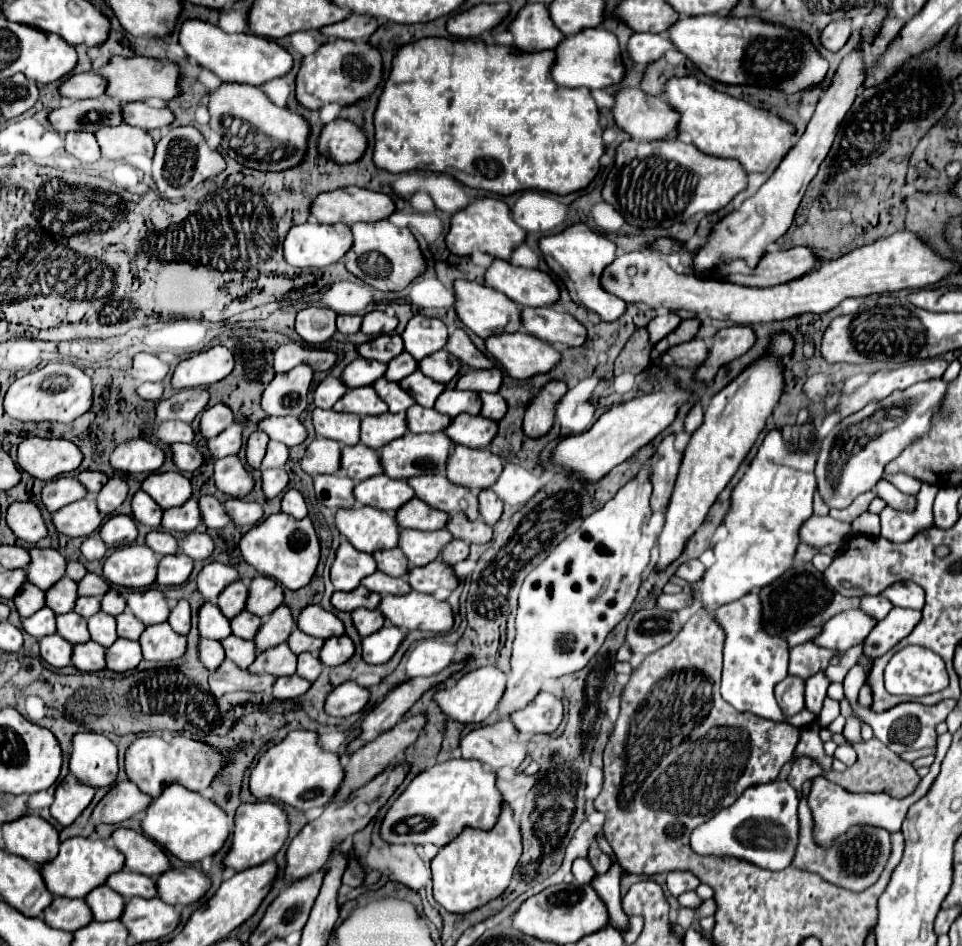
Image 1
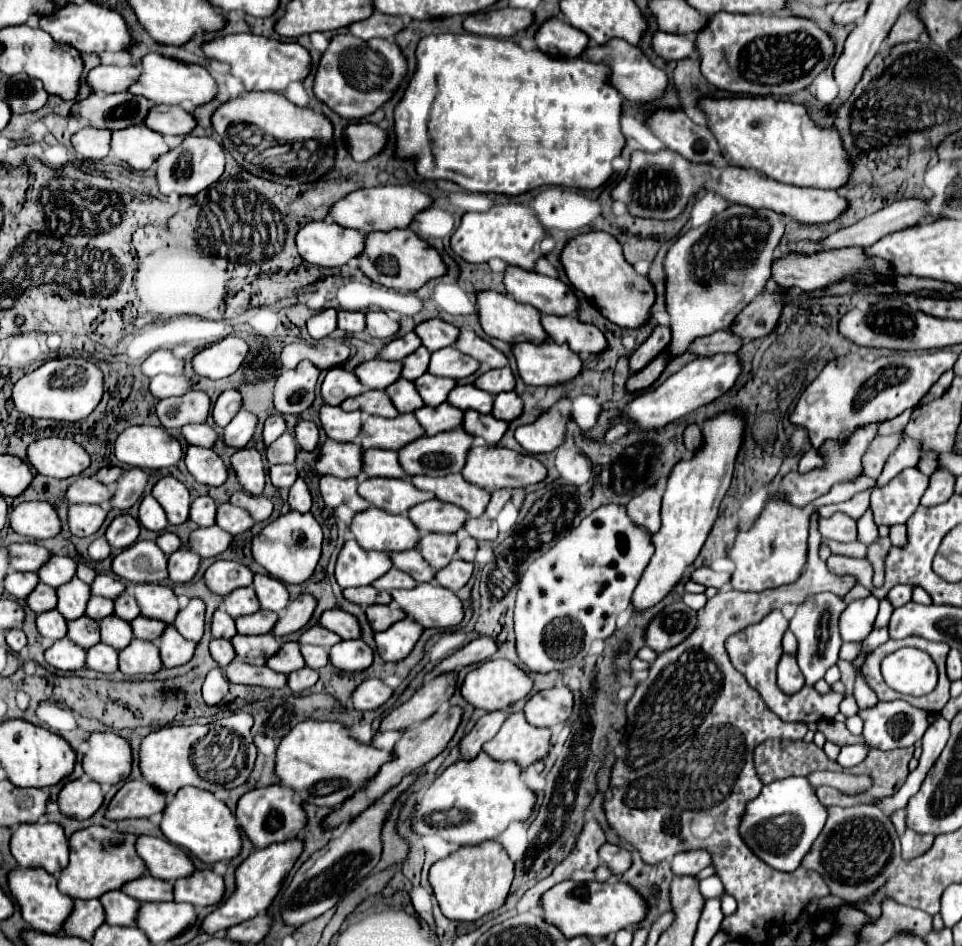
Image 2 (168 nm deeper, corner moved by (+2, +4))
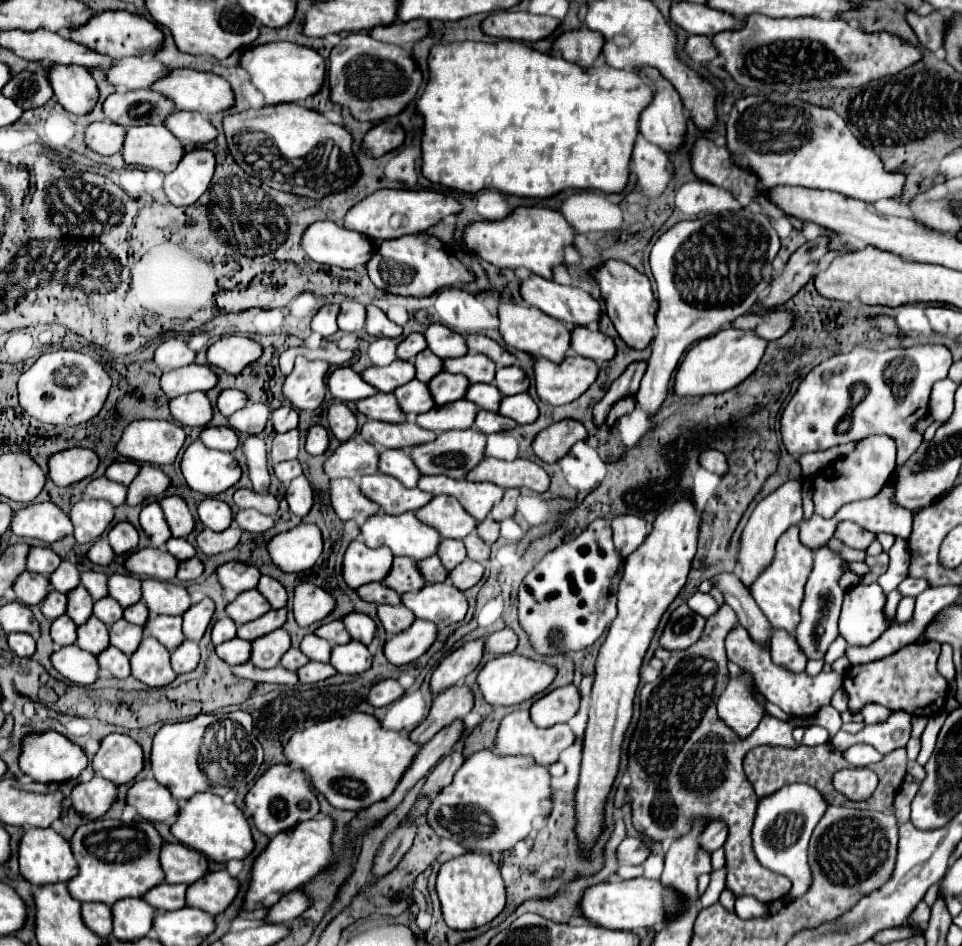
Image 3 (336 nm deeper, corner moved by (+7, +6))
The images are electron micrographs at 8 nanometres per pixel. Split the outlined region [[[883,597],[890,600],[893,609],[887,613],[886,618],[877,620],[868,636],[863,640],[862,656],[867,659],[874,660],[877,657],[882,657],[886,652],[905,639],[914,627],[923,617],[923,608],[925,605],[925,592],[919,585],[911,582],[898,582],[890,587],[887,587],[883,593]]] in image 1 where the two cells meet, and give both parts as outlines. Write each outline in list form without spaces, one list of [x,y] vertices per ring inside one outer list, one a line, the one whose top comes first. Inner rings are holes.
[[[898,582],[887,587],[881,594],[890,600],[893,607],[922,611],[925,605],[925,592],[915,583]]]
[[[893,607],[886,618],[877,620],[863,640],[862,656],[874,660],[905,639],[923,617],[922,611]]]

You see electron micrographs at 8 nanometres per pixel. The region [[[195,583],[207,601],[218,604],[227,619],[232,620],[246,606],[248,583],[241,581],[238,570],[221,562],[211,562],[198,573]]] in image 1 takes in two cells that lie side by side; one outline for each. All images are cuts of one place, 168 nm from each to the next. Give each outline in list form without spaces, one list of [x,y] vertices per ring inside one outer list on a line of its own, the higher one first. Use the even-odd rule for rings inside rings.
[[[211,562],[200,569],[195,583],[202,598],[216,603],[218,595],[237,579],[239,573],[236,568],[221,562]]]
[[[239,578],[237,582],[226,586],[225,590],[218,595],[216,603],[227,619],[232,620],[245,608],[248,589],[248,583],[241,581]]]

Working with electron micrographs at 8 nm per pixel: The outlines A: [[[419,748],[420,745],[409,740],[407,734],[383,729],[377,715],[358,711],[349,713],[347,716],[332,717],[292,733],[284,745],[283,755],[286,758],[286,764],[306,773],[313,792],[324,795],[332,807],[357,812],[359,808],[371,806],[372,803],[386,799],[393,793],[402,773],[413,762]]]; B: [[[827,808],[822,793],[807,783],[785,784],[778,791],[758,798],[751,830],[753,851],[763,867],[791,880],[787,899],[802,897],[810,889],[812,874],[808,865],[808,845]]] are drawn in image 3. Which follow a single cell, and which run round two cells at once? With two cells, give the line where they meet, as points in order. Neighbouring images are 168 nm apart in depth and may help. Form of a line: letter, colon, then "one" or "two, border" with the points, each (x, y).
A: one
B: one

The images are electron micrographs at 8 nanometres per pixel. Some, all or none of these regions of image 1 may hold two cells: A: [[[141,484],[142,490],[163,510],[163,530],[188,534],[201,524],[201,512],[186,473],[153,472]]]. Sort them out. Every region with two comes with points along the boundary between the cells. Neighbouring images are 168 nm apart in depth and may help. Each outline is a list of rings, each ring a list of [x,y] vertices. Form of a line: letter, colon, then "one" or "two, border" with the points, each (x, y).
A: two, border (191, 496), (180, 505), (170, 506), (163, 510)

